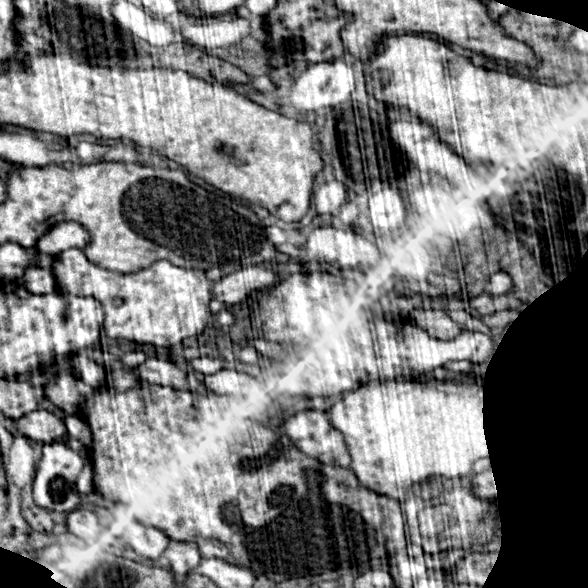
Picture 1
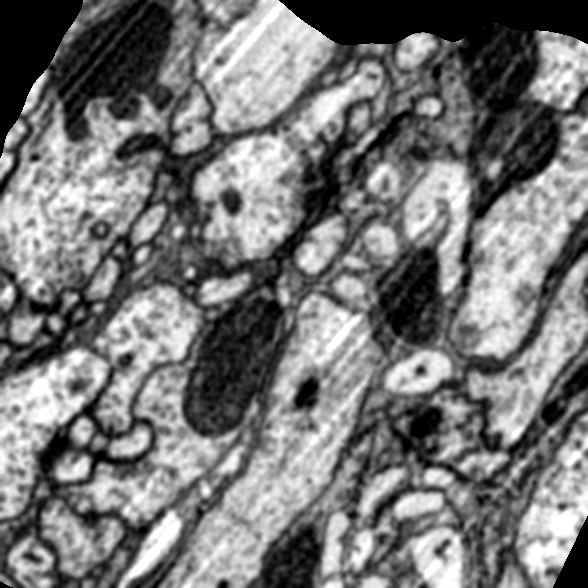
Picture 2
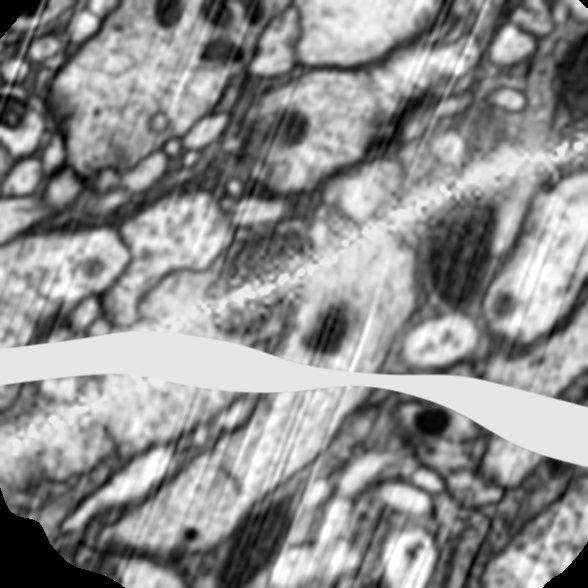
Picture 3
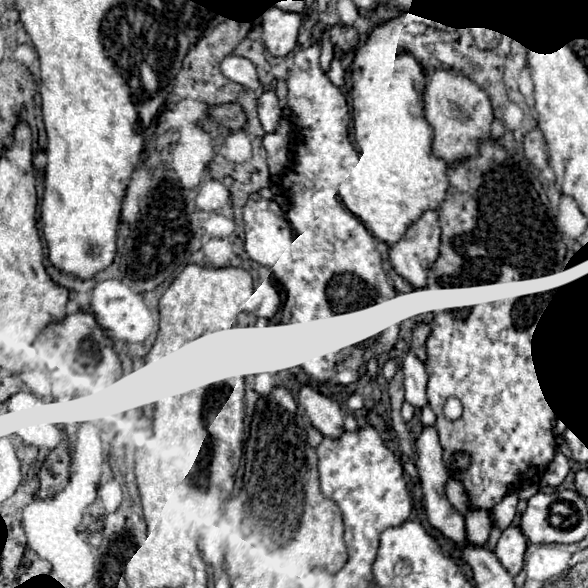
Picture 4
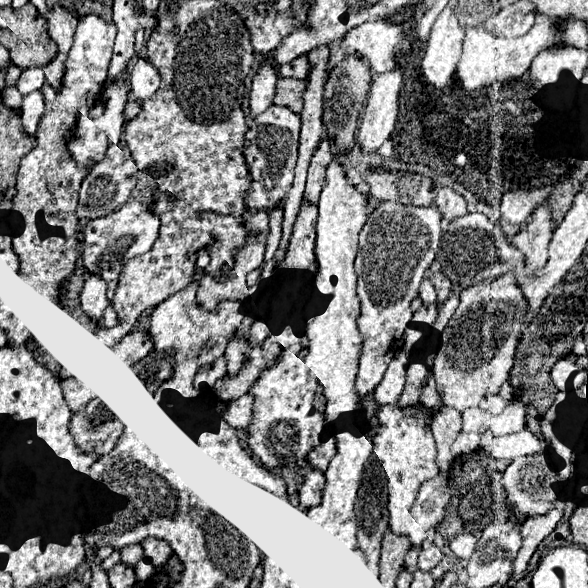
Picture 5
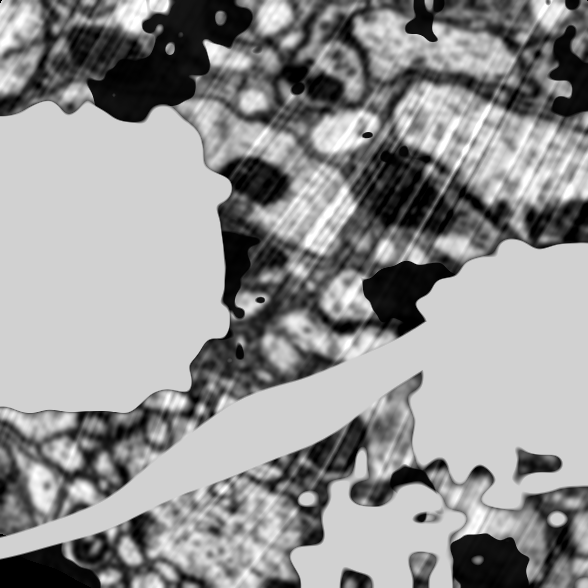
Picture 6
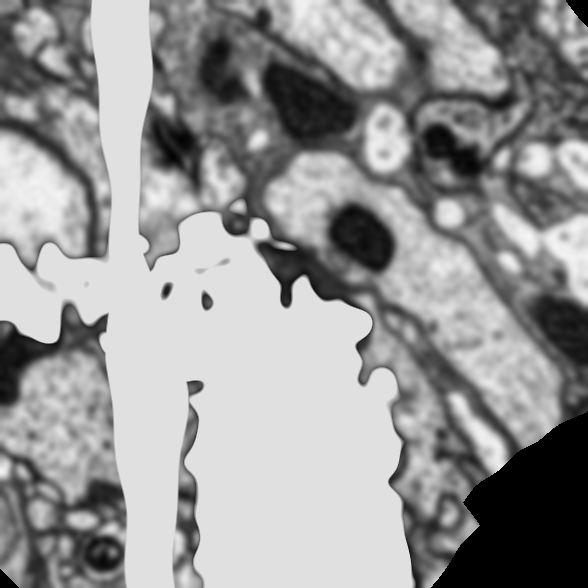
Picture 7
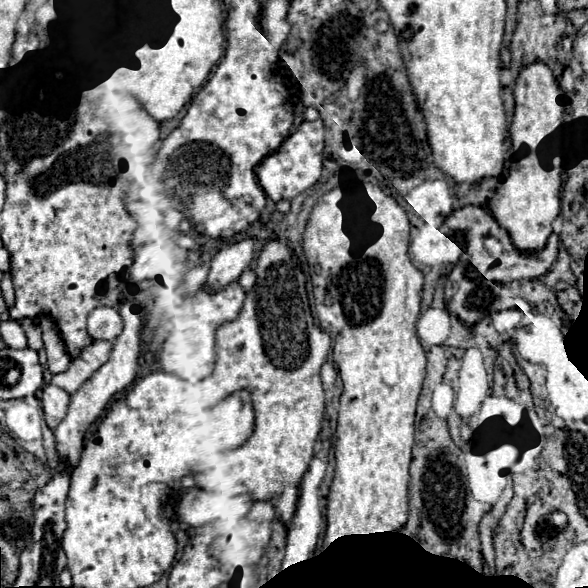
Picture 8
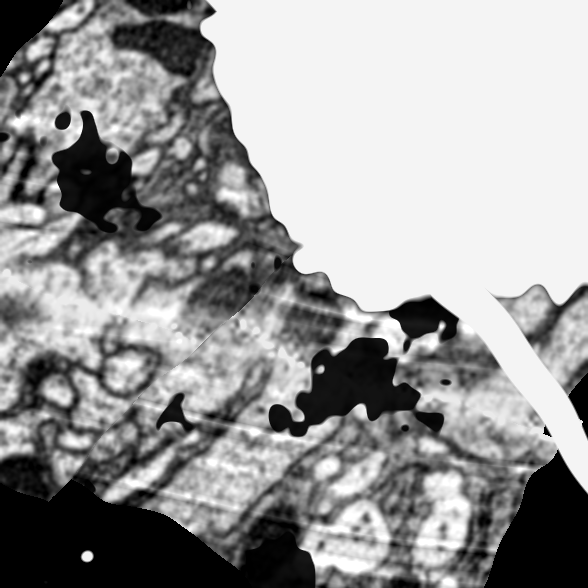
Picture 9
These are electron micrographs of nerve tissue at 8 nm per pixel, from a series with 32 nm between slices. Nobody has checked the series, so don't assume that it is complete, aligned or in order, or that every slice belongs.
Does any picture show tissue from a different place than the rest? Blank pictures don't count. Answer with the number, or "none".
5

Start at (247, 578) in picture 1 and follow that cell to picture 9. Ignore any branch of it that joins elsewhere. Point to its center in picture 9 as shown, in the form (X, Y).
(68, 19)

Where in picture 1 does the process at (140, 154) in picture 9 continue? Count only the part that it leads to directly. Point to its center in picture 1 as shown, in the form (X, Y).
(233, 380)

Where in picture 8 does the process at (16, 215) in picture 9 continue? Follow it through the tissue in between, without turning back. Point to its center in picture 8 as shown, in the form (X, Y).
(98, 354)

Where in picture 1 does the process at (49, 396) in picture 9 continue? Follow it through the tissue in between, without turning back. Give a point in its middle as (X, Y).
(10, 260)

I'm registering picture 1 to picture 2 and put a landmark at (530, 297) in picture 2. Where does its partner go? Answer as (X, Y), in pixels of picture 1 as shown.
(453, 64)

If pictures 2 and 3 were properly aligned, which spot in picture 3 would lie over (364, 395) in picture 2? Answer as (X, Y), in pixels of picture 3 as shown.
(384, 357)

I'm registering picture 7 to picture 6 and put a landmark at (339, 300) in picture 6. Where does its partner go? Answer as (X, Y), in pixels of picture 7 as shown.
(220, 202)

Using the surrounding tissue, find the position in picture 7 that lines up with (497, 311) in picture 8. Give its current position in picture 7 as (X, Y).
(487, 162)

